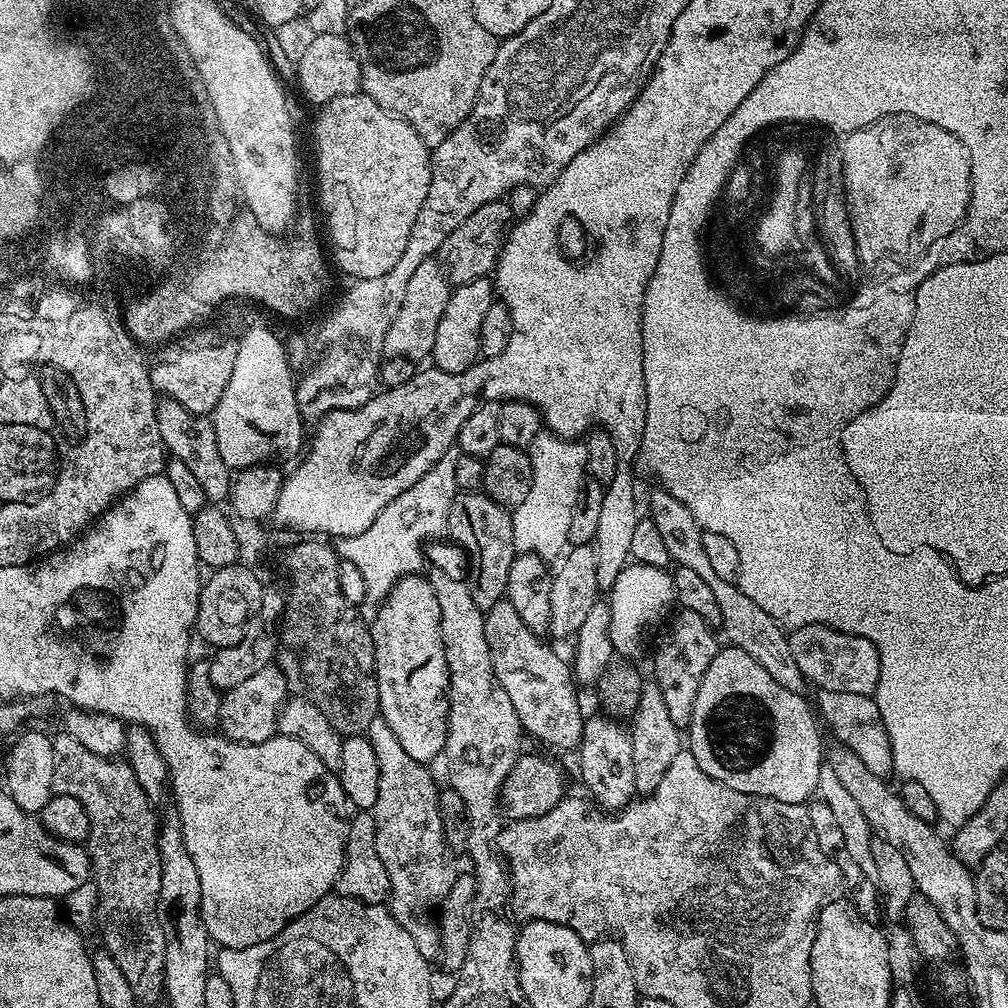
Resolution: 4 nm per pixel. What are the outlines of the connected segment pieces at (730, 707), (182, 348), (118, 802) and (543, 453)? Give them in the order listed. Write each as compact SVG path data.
M731 646L721 647L710 662L710 666L702 678L702 686L698 686L698 698L694 698L694 714L686 729L687 747L694 754L700 769L706 774L710 774L710 778L730 786L730 790L738 790L742 794L750 794L751 796L774 798L778 802L804 804L813 799L814 793L818 789L820 769L825 767L826 764L826 748L825 745L820 745L821 725L818 723L817 713L814 711L813 705L809 701L808 705L803 700L804 698L801 693L794 690L786 690L786 686L782 686L777 680L770 678L770 674L766 670L762 670L762 666L758 666L758 662L754 662L754 658L750 658L750 654L746 654L746 650Z
M220 320L205 323L195 330L189 330L183 336L177 336L175 340L169 340L166 344L159 345L156 356L156 368L151 369L152 387L159 392L161 397L178 402L186 410L190 410L196 416L208 416L216 411L218 402L222 398L222 390L230 384L230 374L234 371L234 358L238 358L238 346L240 336L236 328L228 320Z
M60 734L60 737L57 735L52 745L54 746L53 793L70 794L70 798L78 798L78 802L86 806L86 815L90 818L86 847L92 863L91 879L96 886L96 923L98 932L104 935L103 947L108 949L114 962L118 962L118 970L122 970L126 982L130 982L130 990L134 990L137 1005L156 1004L159 1000L161 1003L165 995L166 934L162 930L160 911L156 908L162 886L162 862L156 841L157 809L146 798L142 786L138 786L138 778L134 778L134 770L123 759L92 754L86 746L82 746L82 742L67 734Z
M541 430L536 435L535 444L531 444L527 448L529 458L532 459L532 469L534 470L534 478L530 482L530 494L526 494L526 502L522 502L522 506L518 506L512 512L512 525L514 526L514 538L516 541L516 551L530 552L537 556L545 558L559 557L566 548L566 514L574 510L576 500L580 496L582 481L586 476L586 464L582 459L581 449L578 447L568 449L564 448L560 452L561 441L553 436L547 430Z

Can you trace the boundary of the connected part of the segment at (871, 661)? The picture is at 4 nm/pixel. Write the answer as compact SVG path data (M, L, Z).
M807 624L789 635L790 654L798 662L805 681L817 684L825 692L845 692L872 696L880 685L880 655L870 642L849 632L840 632L829 624Z

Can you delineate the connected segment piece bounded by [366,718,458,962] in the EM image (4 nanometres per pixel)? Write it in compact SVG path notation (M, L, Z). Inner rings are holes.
M382 718L370 722L366 735L378 757L378 802L370 811L376 823L378 855L382 857L382 866L386 866L386 874L390 874L390 911L402 930L414 938L422 958L432 962L440 954L440 925L433 913L458 875L458 869L452 865L454 853L442 834L438 784L432 781L425 765L414 762L402 750L398 734Z

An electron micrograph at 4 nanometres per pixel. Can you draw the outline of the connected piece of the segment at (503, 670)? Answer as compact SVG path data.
M506 598L485 611L484 625L491 666L499 685L514 705L521 729L562 750L577 749L586 716L582 714L576 692L578 686L569 661L530 631Z

